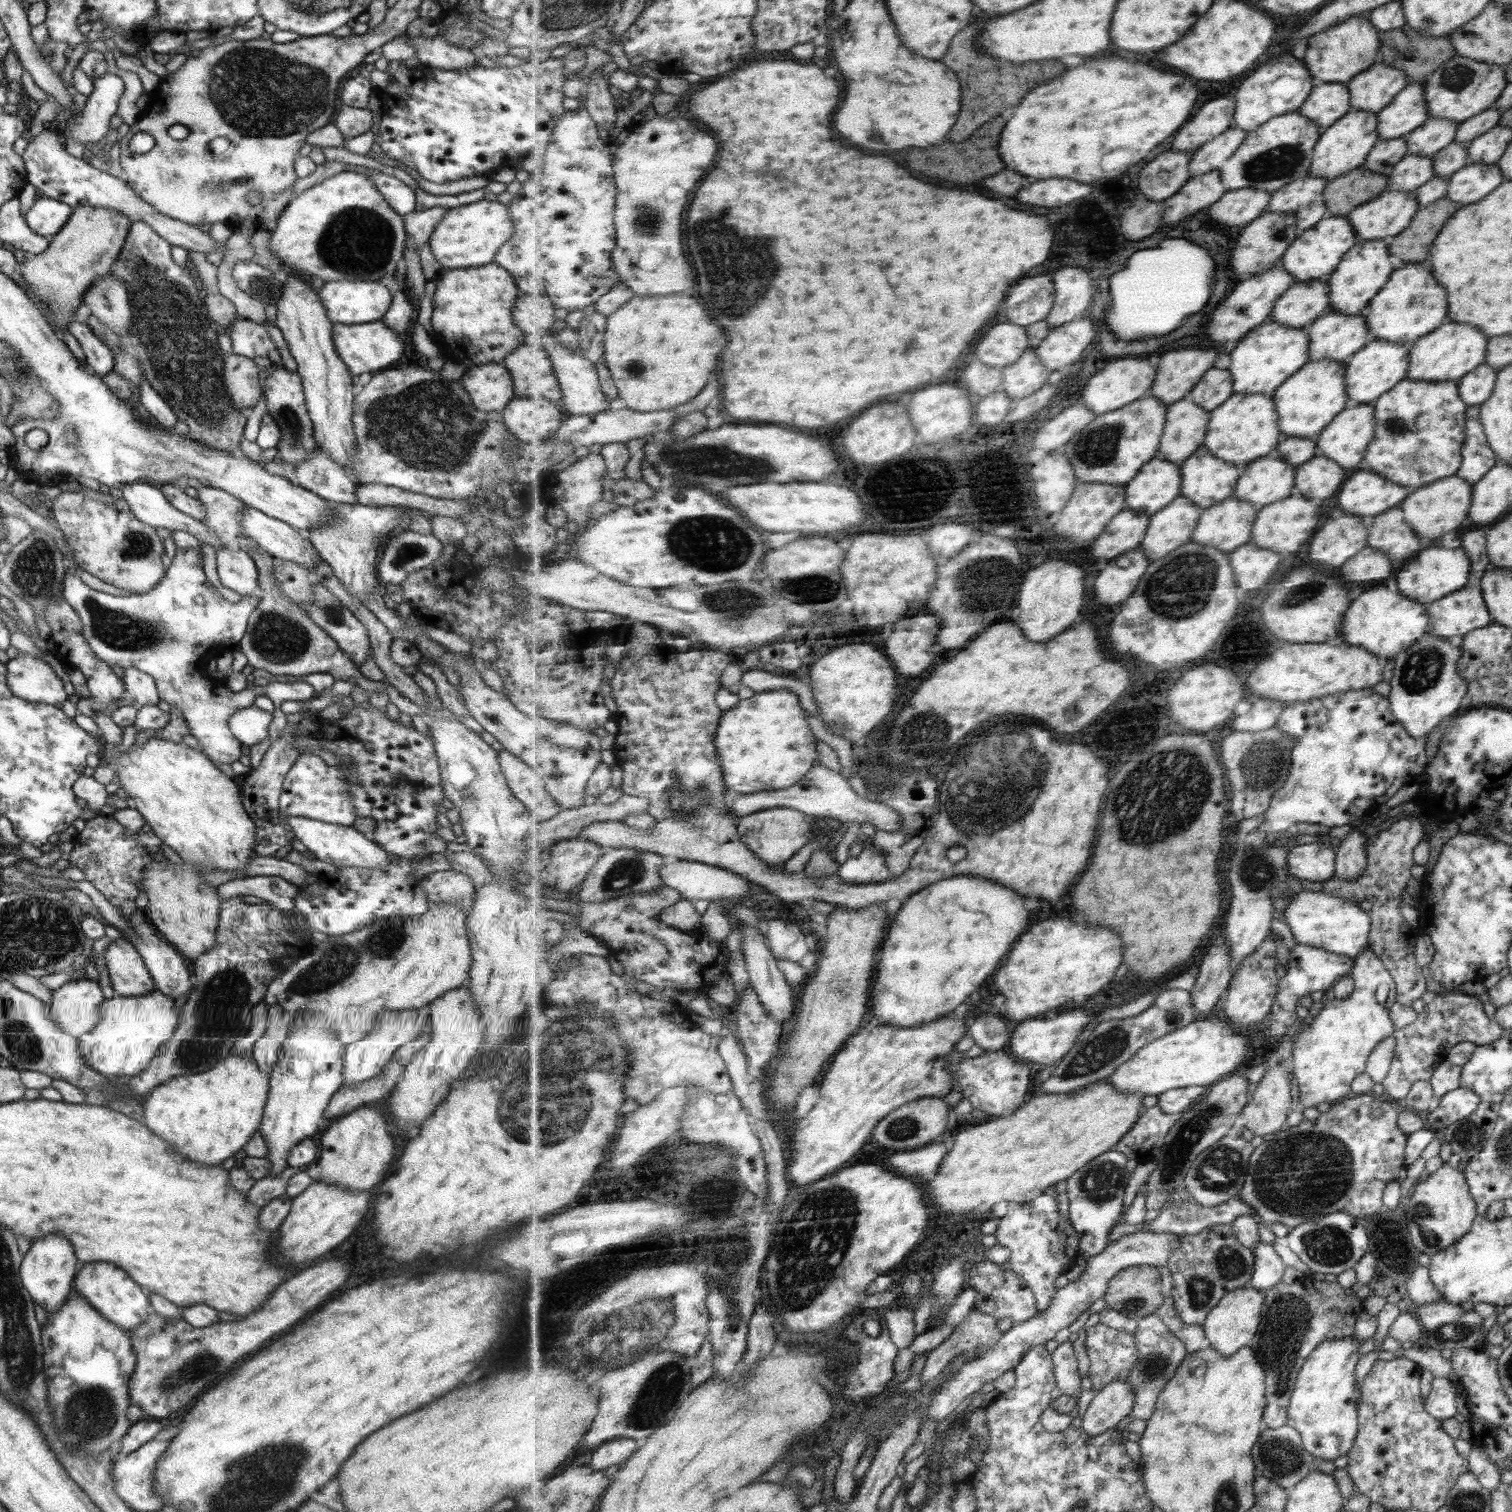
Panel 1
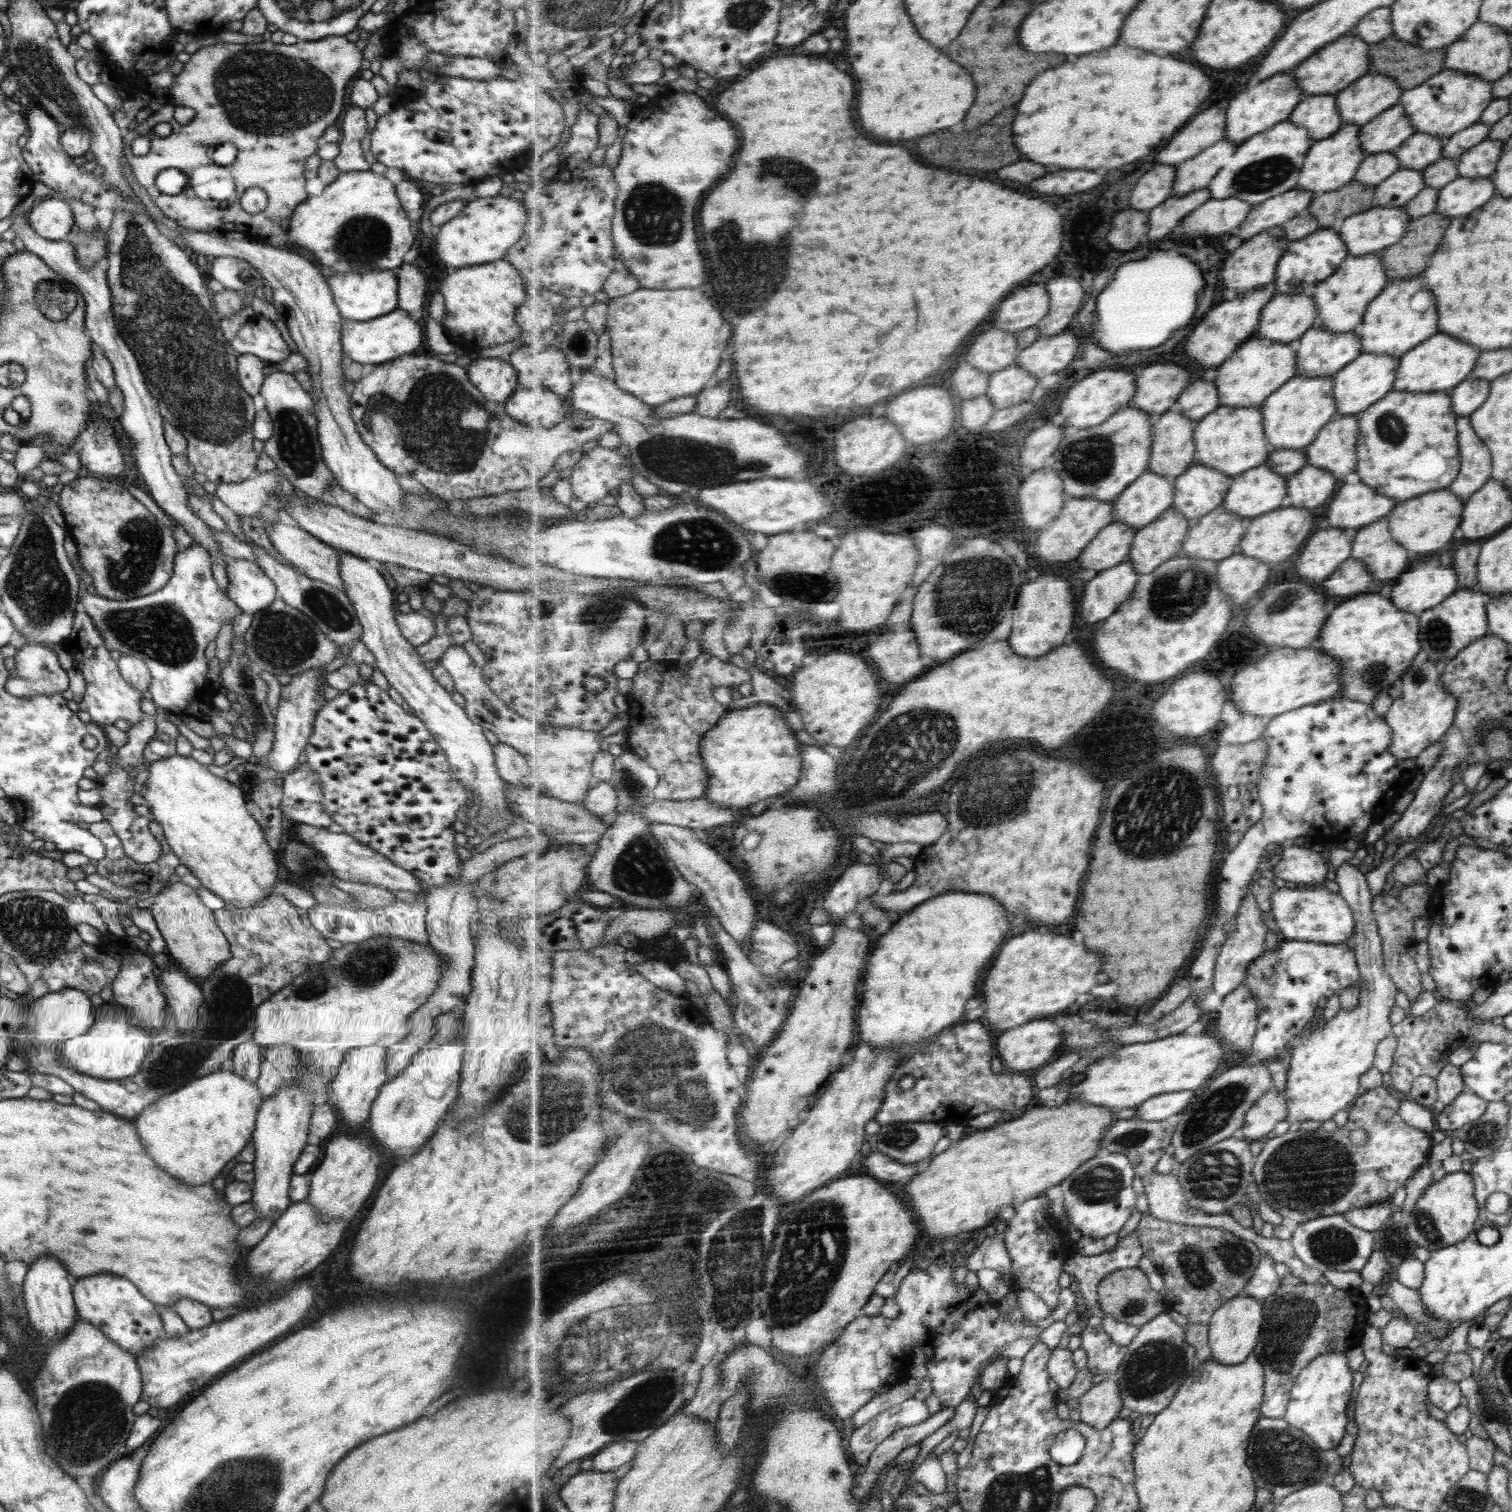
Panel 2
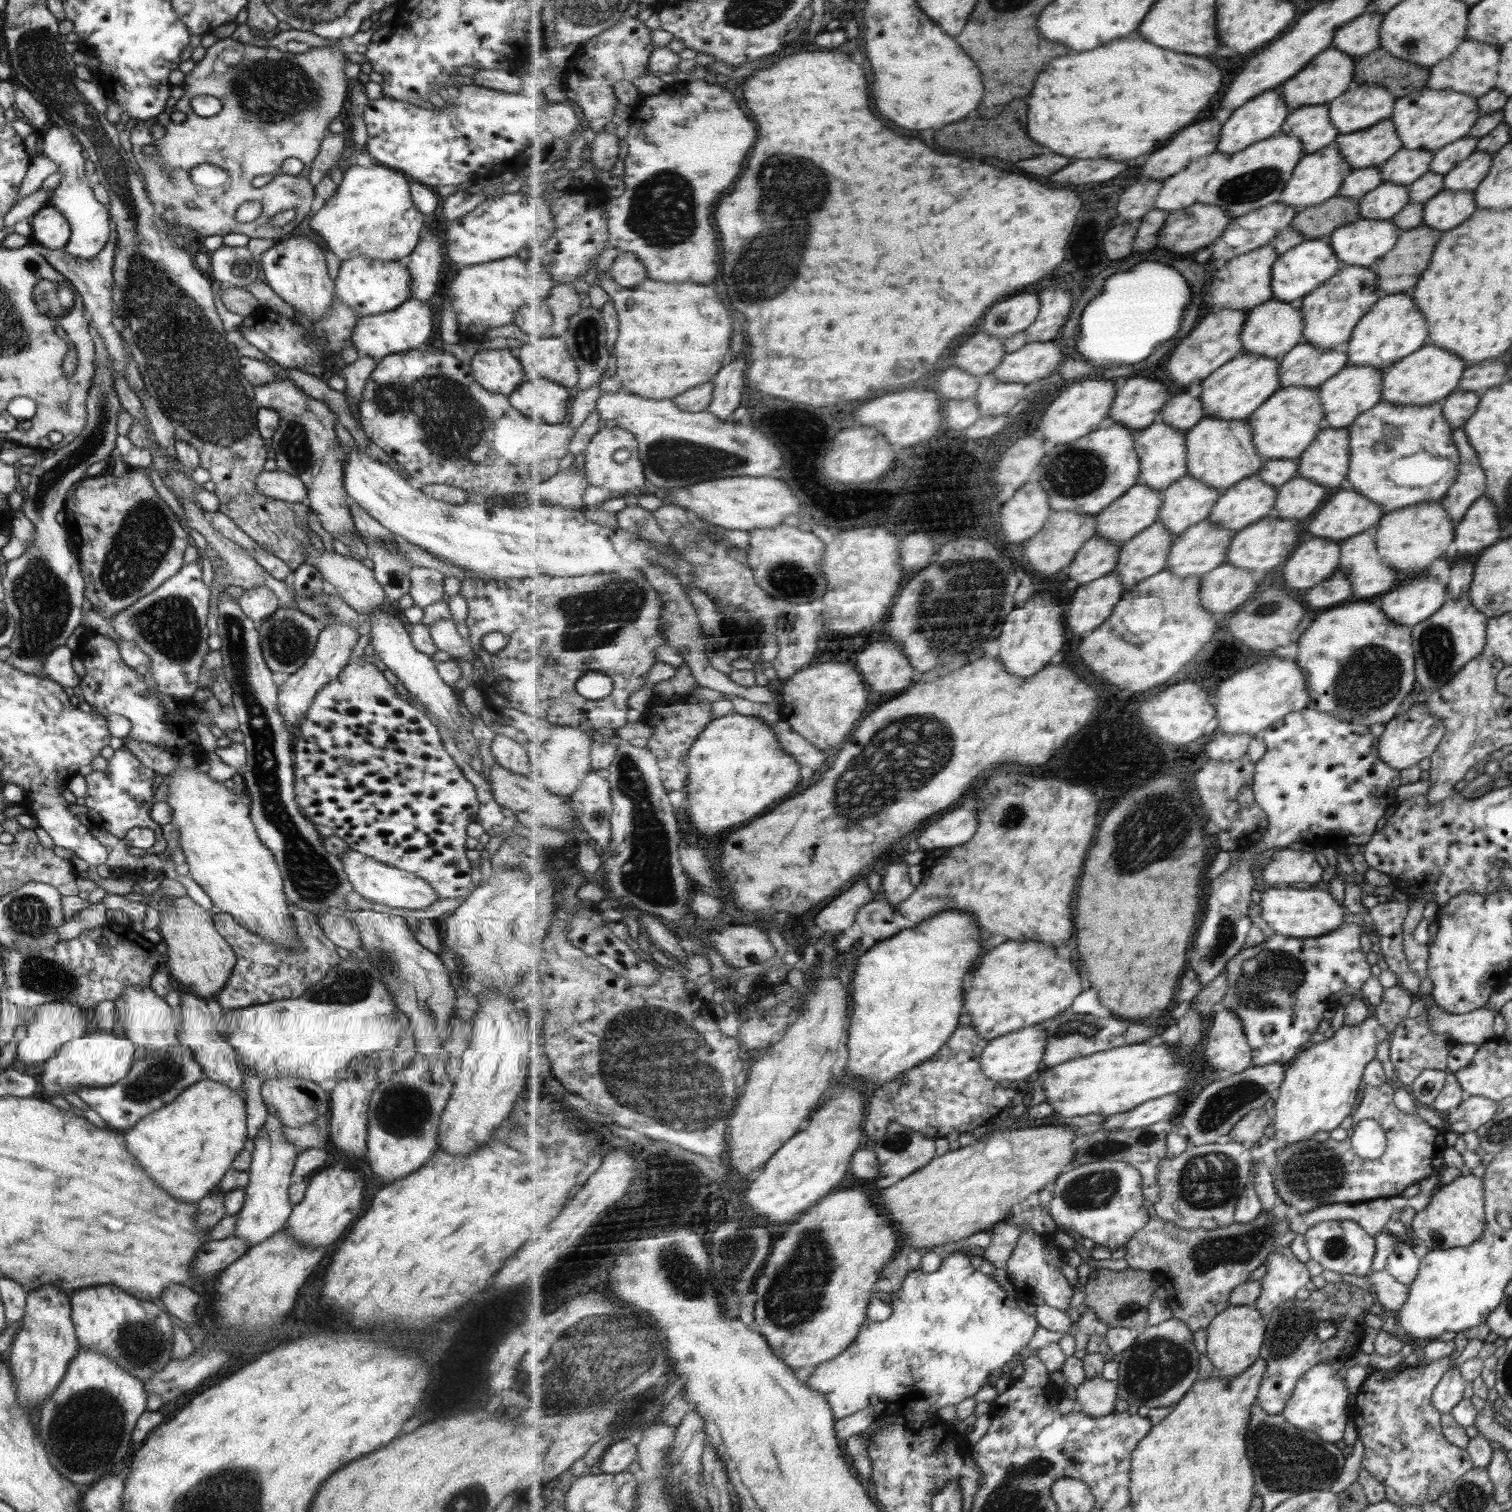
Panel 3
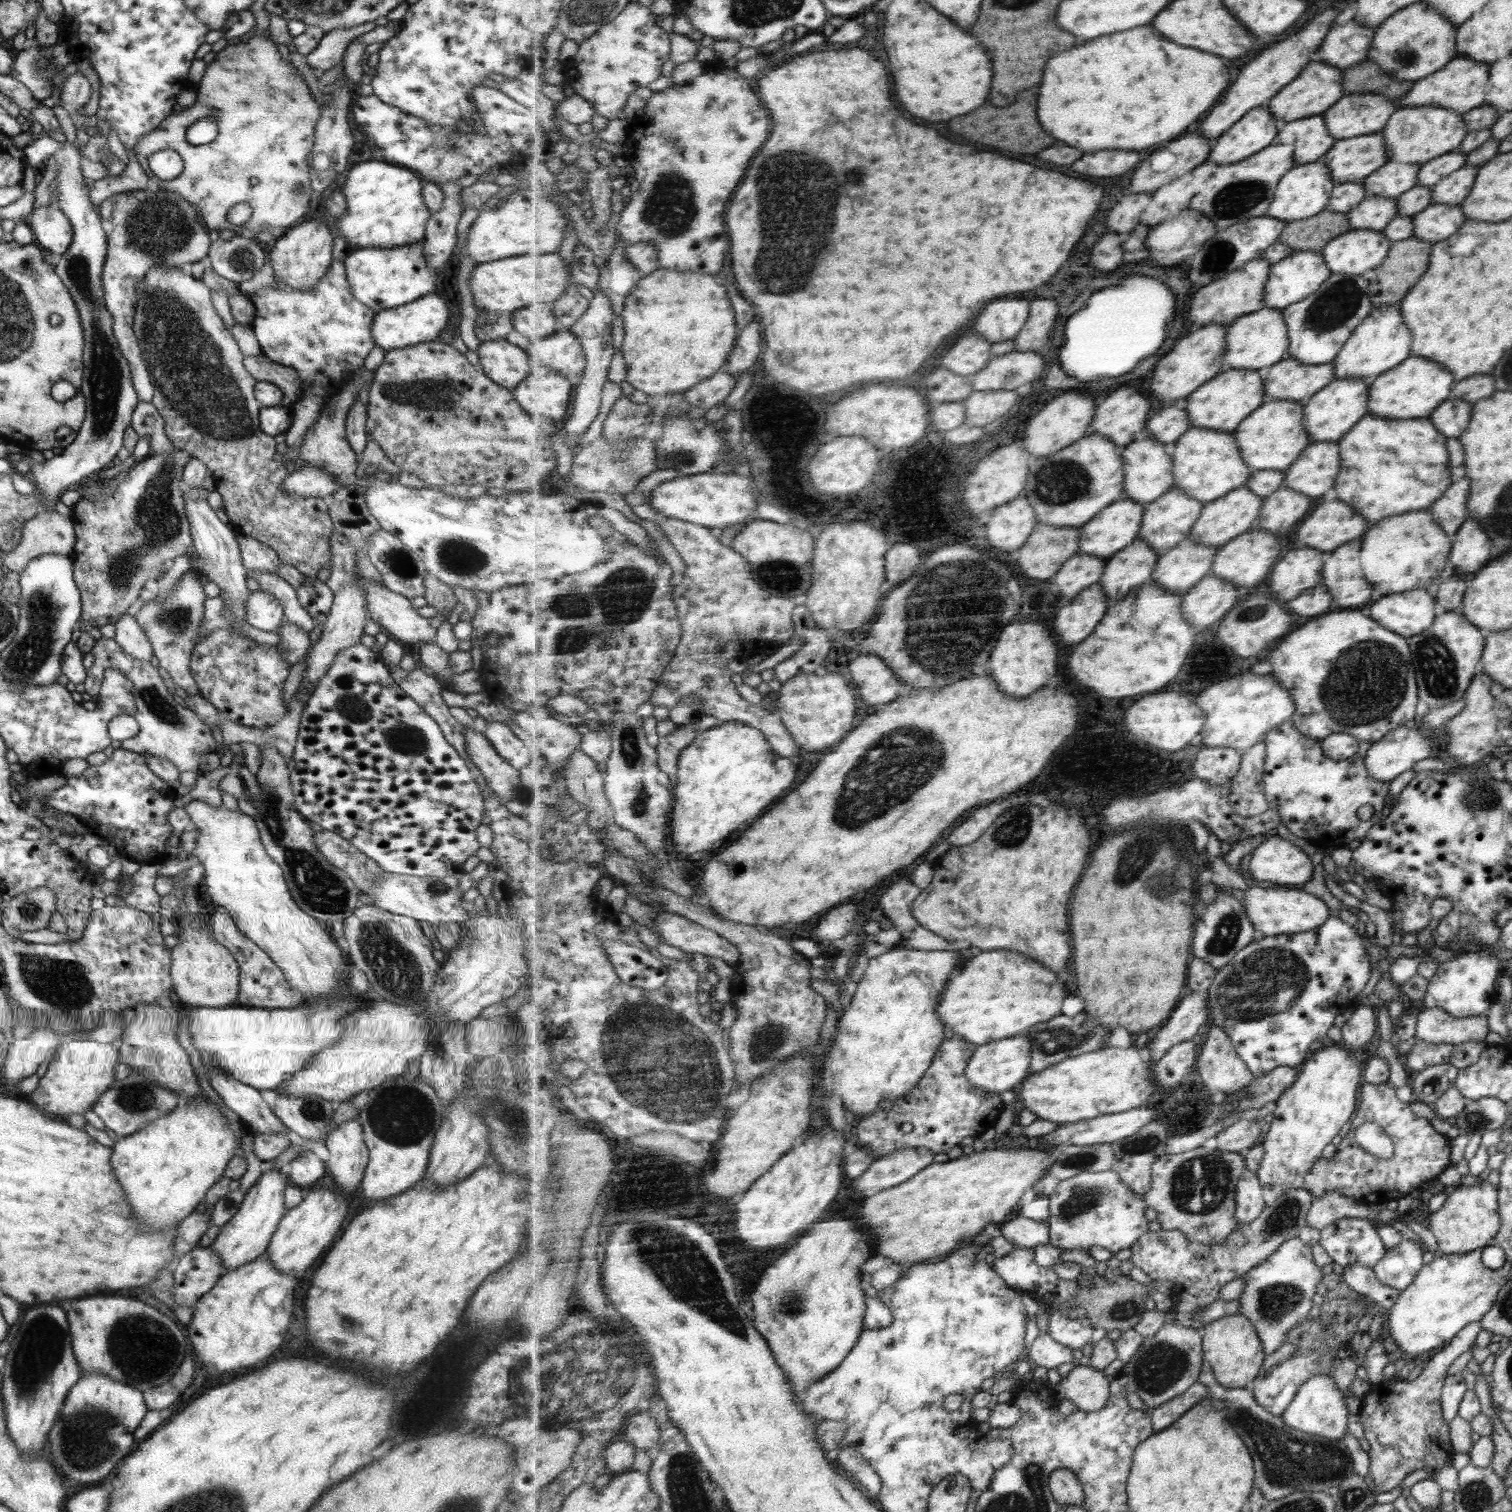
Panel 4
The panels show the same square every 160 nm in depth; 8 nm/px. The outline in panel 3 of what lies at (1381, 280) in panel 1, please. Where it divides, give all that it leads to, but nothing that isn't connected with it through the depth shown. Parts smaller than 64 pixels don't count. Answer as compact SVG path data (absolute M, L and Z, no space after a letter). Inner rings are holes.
M1342 264L1332 278L1300 303L1306 315L1306 340L1323 351L1344 348L1352 338L1353 329L1381 295L1377 274L1369 267Z

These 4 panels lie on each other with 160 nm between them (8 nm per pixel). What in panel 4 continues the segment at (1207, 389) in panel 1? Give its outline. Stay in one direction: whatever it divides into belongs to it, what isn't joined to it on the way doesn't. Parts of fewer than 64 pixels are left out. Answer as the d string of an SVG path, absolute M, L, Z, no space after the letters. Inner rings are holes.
M1166 405L1159 407L1153 413L1145 434L1173 448L1191 427L1192 420L1187 409Z

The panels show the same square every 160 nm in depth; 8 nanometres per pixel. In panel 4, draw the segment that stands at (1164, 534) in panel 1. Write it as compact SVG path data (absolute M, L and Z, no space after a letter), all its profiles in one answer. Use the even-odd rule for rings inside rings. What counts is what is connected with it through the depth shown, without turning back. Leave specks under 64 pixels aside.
M1140 538L1110 559L1100 582L1107 590L1110 604L1124 600L1134 589L1154 580L1159 560L1161 556L1158 552Z

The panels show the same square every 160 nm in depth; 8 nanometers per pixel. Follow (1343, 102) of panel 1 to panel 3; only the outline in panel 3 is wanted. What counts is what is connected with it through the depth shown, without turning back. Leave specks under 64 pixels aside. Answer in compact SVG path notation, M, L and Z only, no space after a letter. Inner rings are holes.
M1328 104L1303 106L1291 113L1282 130L1284 134L1300 137L1306 154L1314 154L1341 136L1330 117Z

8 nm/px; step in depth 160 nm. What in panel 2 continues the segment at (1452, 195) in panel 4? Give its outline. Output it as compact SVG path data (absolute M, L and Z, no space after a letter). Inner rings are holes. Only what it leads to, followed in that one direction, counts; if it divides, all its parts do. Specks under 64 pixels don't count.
M1486 137L1465 150L1457 161L1460 177L1490 177L1496 168L1503 142Z

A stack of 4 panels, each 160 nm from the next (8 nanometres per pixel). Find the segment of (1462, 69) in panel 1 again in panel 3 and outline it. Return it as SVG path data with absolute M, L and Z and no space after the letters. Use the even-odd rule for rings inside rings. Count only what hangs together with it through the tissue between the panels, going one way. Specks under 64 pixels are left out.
M1423 87L1406 96L1395 98L1393 107L1390 120L1400 137L1402 147L1419 151L1435 152L1446 144L1467 137L1481 116L1477 100L1454 90L1428 90Z

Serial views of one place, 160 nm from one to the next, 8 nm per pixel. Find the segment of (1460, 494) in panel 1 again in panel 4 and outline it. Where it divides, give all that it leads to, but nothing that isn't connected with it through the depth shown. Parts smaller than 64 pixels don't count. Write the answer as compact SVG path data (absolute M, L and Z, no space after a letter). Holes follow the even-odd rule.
M1429 510L1412 511L1394 518L1384 518L1380 524L1368 527L1370 534L1360 538L1362 578L1373 585L1373 590L1386 590L1385 595L1414 589L1428 589L1433 578L1444 574L1451 542Z

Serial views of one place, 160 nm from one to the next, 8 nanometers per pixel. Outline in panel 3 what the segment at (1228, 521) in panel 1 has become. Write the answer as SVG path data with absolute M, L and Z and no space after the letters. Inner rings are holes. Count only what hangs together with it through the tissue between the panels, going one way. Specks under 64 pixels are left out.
M1206 519L1196 526L1190 527L1185 534L1174 542L1172 555L1170 555L1170 572L1178 576L1201 576L1217 570L1228 562L1228 551L1237 533L1223 527L1212 519Z

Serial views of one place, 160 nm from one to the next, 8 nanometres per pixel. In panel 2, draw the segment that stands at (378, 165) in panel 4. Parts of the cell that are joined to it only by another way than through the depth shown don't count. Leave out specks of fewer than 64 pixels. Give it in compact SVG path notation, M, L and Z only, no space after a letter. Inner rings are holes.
M371 170L352 171L340 173L320 196L309 196L308 200L298 204L286 233L294 246L308 250L321 268L330 268L335 275L350 272L368 274L372 270L392 270L404 263L402 257L414 244L415 236L410 227L412 217L400 205L395 185L389 179Z

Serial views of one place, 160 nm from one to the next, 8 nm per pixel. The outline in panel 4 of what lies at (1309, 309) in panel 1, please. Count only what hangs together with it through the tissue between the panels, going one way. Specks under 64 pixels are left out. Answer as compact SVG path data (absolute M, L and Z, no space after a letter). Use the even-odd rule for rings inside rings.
M1266 307L1258 312L1245 314L1229 327L1229 346L1226 347L1224 370L1256 369L1266 372L1291 356L1289 324L1284 310Z

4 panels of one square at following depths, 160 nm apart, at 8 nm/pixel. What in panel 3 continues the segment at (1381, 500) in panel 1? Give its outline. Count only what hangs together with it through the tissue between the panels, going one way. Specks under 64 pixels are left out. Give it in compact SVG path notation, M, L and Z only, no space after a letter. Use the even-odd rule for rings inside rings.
M1351 487L1334 494L1319 512L1310 528L1312 534L1339 544L1356 534L1370 531L1384 514L1378 504Z

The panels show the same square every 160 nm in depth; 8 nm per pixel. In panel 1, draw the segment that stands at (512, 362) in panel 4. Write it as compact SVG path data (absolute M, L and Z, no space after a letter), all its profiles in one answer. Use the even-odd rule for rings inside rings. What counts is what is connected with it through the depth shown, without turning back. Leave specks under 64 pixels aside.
M501 363L469 366L461 377L461 385L468 393L473 406L482 412L500 412L502 413L506 405L514 399L513 380L508 369Z

